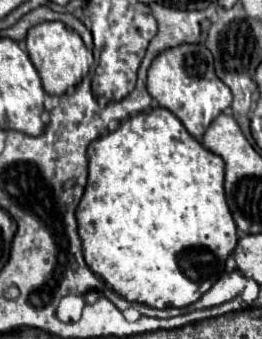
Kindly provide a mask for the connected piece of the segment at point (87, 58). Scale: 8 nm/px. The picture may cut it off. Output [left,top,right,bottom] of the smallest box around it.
[26,21,94,95]

